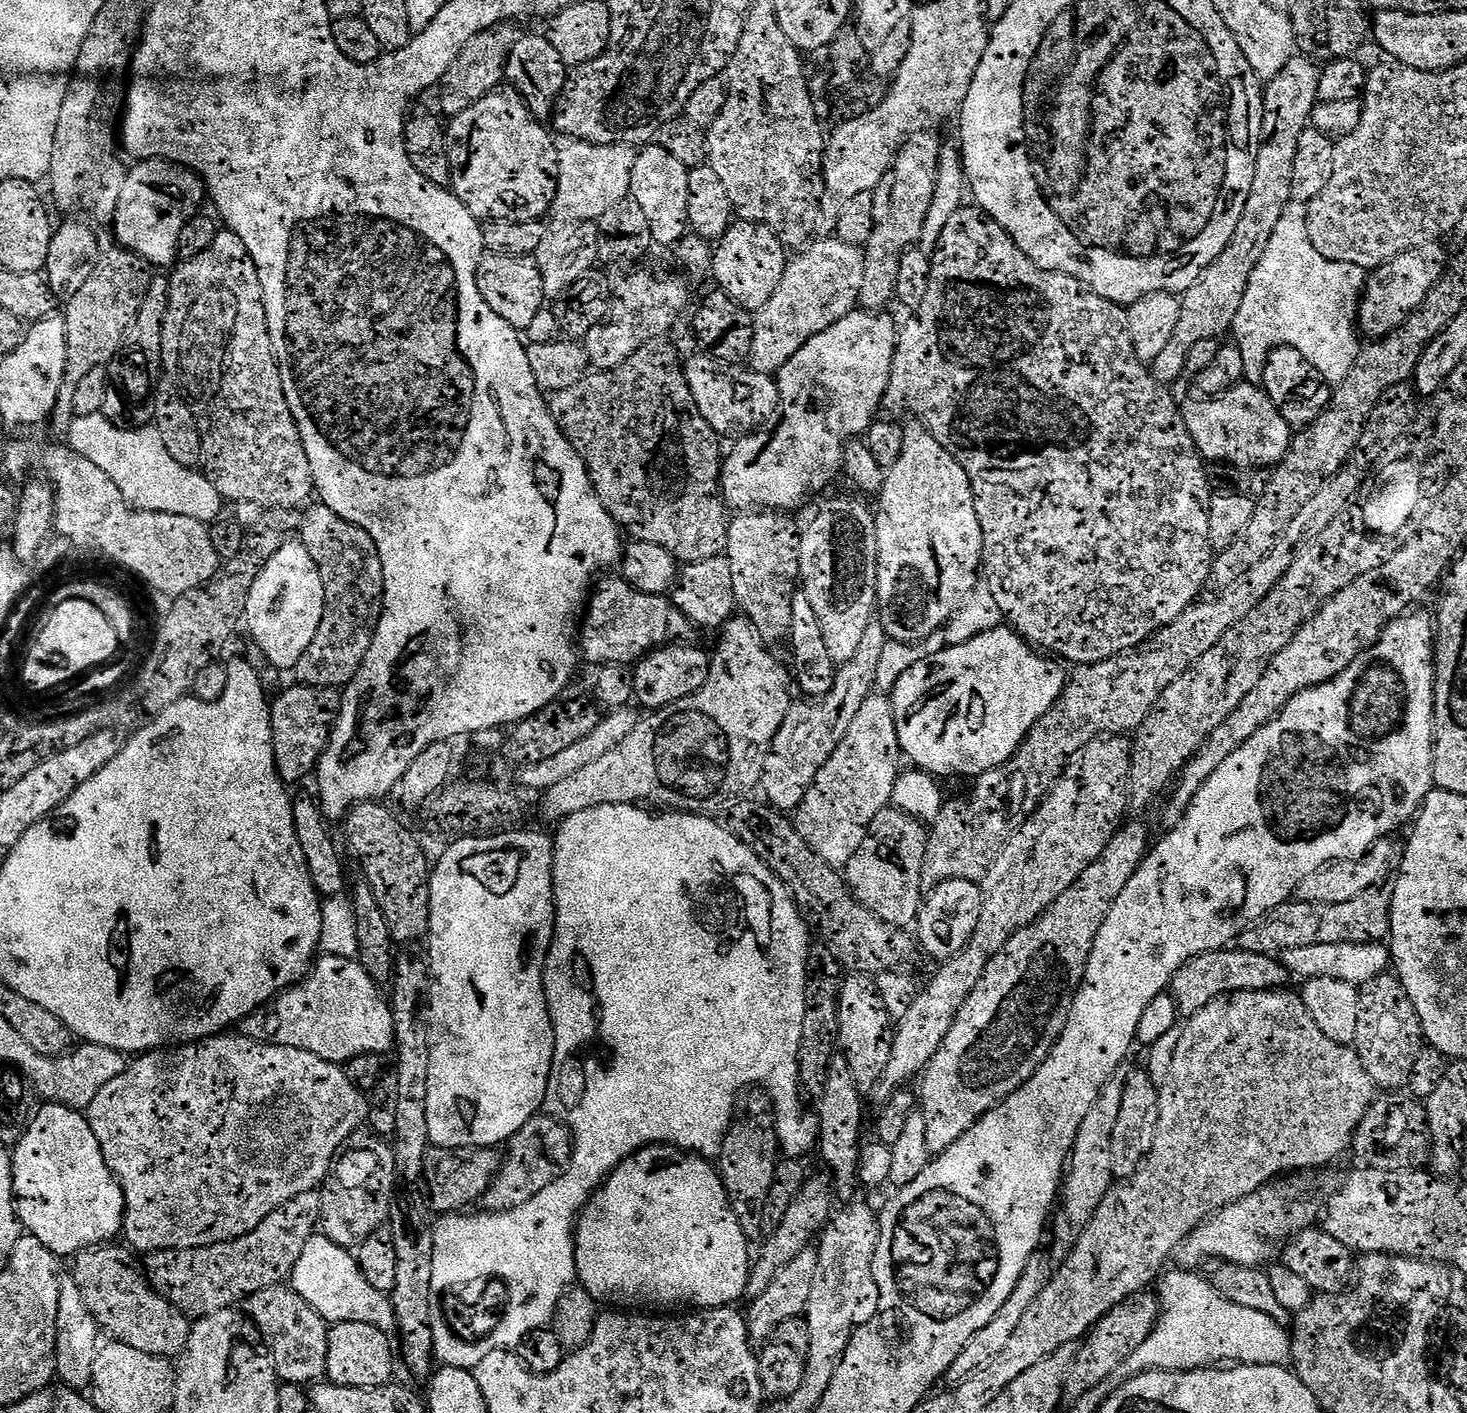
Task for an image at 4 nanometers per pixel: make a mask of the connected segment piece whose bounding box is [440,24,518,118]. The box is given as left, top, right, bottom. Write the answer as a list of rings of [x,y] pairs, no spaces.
[[[497,25],[490,31],[475,35],[460,52],[453,64],[452,71],[445,76],[440,98],[441,115],[446,118],[454,117],[470,105],[495,91],[506,72],[506,64],[511,59],[512,48],[518,36],[514,34],[511,25]]]

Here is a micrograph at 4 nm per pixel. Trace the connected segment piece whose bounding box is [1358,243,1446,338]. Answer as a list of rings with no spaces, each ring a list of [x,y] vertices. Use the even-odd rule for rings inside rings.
[[[1435,243],[1406,250],[1406,254],[1398,254],[1398,258],[1386,262],[1367,277],[1358,313],[1358,328],[1365,337],[1379,338],[1390,334],[1402,326],[1418,306],[1422,306],[1426,294],[1440,281],[1446,267],[1446,256],[1444,260],[1440,247]]]

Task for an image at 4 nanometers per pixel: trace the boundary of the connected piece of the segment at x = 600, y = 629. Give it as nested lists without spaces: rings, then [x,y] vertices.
[[[625,587],[625,592],[621,594],[620,600],[611,600],[608,596],[600,596],[596,600],[596,604],[589,603],[586,608],[586,616],[588,612],[588,621],[583,621],[582,627],[578,632],[578,648],[590,663],[595,666],[603,666],[606,664],[627,664],[635,665],[644,659],[645,655],[655,652],[658,647],[660,632],[656,628],[660,628],[664,624],[664,640],[665,645],[679,644],[689,639],[688,635],[694,632],[692,625],[686,618],[686,614],[682,614],[682,610],[678,610],[676,605],[668,602],[665,603],[664,612],[660,608],[656,608],[662,603],[659,596],[648,596],[645,592],[637,592],[635,588]]]

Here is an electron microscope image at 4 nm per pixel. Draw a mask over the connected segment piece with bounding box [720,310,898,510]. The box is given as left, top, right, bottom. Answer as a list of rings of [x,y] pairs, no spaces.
[[[853,310],[849,316],[844,316],[834,326],[817,333],[814,338],[810,338],[800,349],[794,358],[790,358],[780,368],[778,373],[779,383],[782,385],[780,393],[780,404],[782,405],[782,415],[779,417],[780,425],[772,432],[769,440],[763,440],[760,434],[744,434],[735,441],[732,453],[723,457],[720,465],[720,491],[722,499],[729,509],[732,510],[788,510],[784,508],[800,508],[815,492],[820,492],[832,479],[841,471],[844,463],[843,448],[849,440],[867,433],[873,421],[877,419],[876,411],[881,411],[884,403],[884,395],[890,382],[892,373],[892,360],[896,356],[896,337],[898,335],[898,324],[895,324],[888,314],[877,314],[872,310]]]

